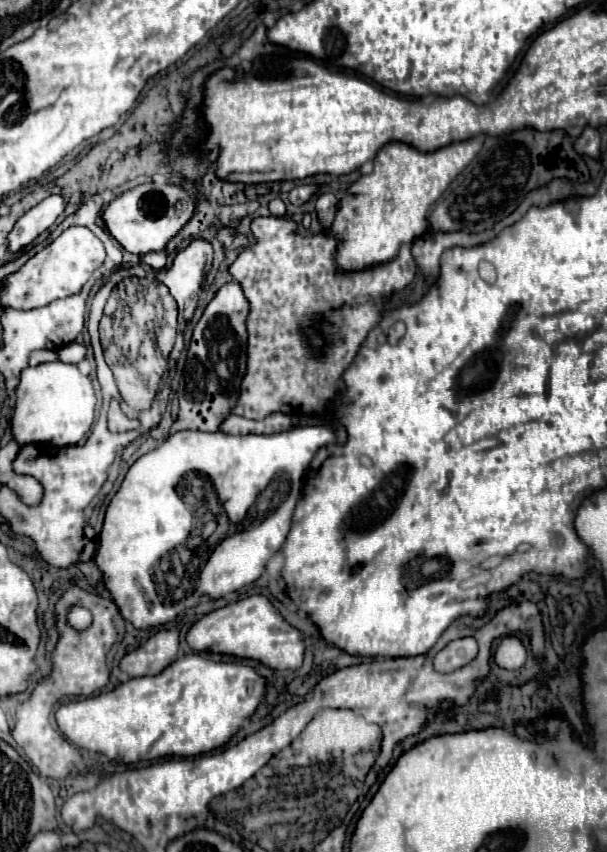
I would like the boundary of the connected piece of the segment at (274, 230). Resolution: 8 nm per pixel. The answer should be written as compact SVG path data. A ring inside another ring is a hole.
M257 216L251 220L251 234L253 234L251 244L243 248L235 258L235 262L229 266L229 274L243 288L243 294L249 302L247 368L239 384L239 396L235 406L231 408L231 414L253 418L253 420L263 420L273 412L283 412L289 416L295 414L325 416L329 414L327 408L331 400L343 388L341 382L343 370L353 362L367 332L379 322L387 298L393 292L405 288L415 278L417 264L411 256L411 244L403 244L399 254L389 262L375 264L365 270L341 270L337 268L335 262L339 240L331 230L321 230L311 236L301 236L297 232L297 222L291 218ZM309 312L323 312L323 316L327 316L327 326L323 328L327 334L331 334L333 342L327 348L327 356L323 360L311 360L303 338L297 336L299 326L309 322L309 318L305 318Z

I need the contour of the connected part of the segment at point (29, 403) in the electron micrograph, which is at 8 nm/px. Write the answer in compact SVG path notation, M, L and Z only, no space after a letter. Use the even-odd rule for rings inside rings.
M47 362L39 366L29 366L21 372L21 382L15 390L17 402L11 418L11 432L13 438L19 446L27 444L39 444L39 442L49 442L55 446L75 446L79 440L89 432L93 420L95 420L95 390L91 380L79 372L75 364L65 364L65 362Z

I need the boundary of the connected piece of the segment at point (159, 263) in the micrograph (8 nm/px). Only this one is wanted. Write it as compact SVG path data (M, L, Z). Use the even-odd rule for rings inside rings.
M150 252L141 256L141 262L151 266L155 270L161 270L166 267L167 254L163 252Z

